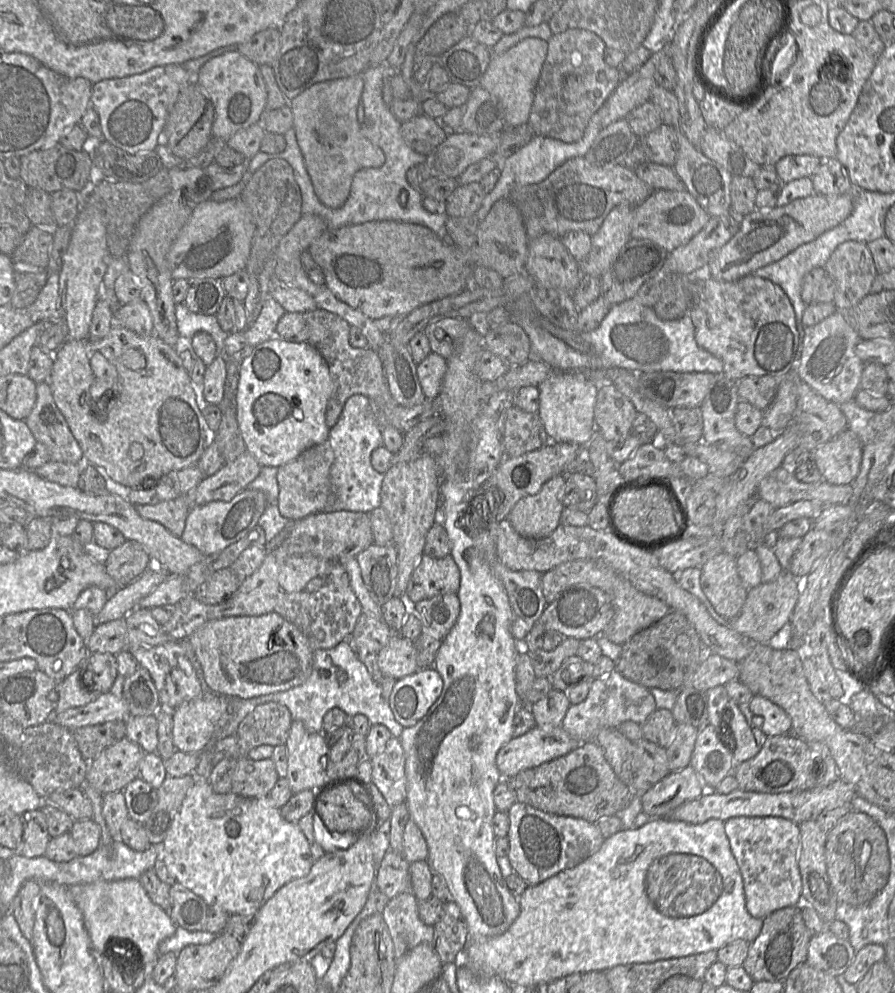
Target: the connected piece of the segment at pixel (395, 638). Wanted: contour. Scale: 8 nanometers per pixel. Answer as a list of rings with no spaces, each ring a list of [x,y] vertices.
[[[394,632],[389,642],[377,654],[377,662],[384,676],[399,680],[419,670],[414,642]]]

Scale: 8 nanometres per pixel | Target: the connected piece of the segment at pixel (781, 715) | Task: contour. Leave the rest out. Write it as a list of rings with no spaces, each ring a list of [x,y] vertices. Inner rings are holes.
[[[754,695],[749,702],[749,709],[758,719],[759,726],[767,737],[792,732],[791,718],[788,713],[768,698]]]

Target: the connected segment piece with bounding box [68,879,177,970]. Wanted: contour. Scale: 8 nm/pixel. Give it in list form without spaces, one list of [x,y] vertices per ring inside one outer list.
[[[139,879],[98,880],[88,884],[69,886],[68,891],[83,915],[84,925],[89,934],[92,950],[97,961],[101,957],[105,957],[106,950],[109,959],[110,947],[112,949],[112,947],[119,948],[120,946],[127,946],[132,950],[129,945],[137,945],[139,943],[140,946],[144,946],[145,958],[143,965],[146,966],[147,970],[150,970],[160,956],[158,951],[159,945],[165,939],[171,937],[177,929],[177,925],[172,920],[170,913],[151,900]]]

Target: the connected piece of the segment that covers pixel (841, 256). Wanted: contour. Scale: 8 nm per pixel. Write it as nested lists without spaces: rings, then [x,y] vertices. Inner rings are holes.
[[[854,240],[845,241],[838,245],[823,268],[835,282],[833,303],[840,311],[849,310],[870,294],[872,283],[878,274],[867,245]]]

